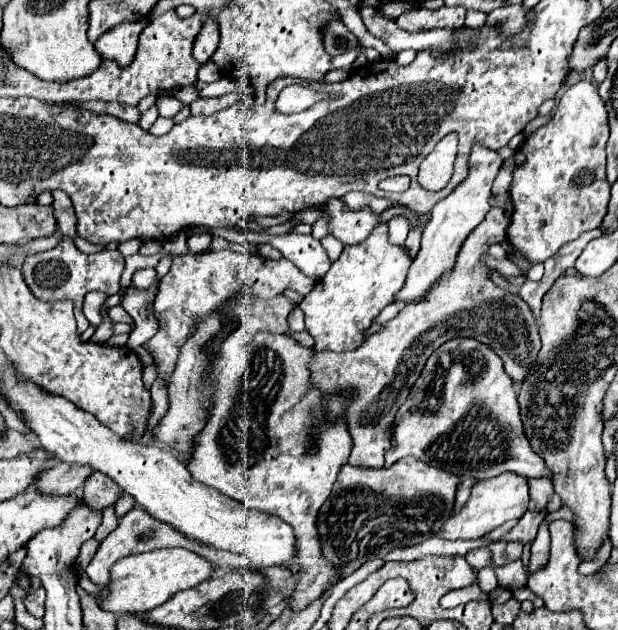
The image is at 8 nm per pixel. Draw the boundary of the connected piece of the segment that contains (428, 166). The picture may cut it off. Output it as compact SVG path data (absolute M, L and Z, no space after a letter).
M449 133L423 159L423 163L419 167L421 187L425 187L427 191L443 189L453 175L455 155L457 155L457 137L455 137L455 133Z

